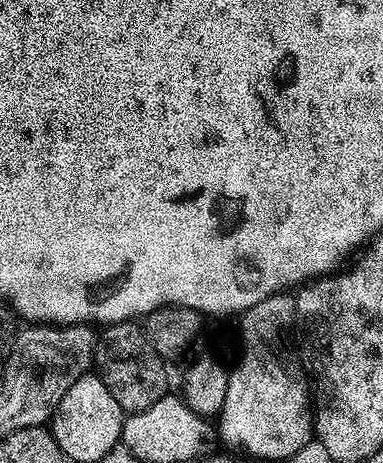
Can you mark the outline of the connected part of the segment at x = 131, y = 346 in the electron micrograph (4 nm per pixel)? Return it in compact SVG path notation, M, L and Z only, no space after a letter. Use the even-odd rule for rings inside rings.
M142 322L112 323L98 332L93 371L101 381L105 381L105 389L113 393L117 405L121 405L124 412L149 409L153 401L161 401L161 397L168 394L167 367L165 360L156 353Z

